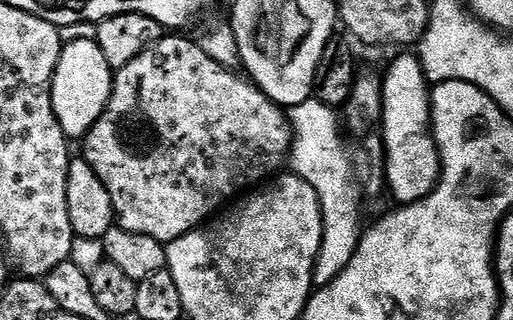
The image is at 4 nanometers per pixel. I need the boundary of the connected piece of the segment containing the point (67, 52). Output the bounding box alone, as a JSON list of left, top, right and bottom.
[52,39,114,140]

